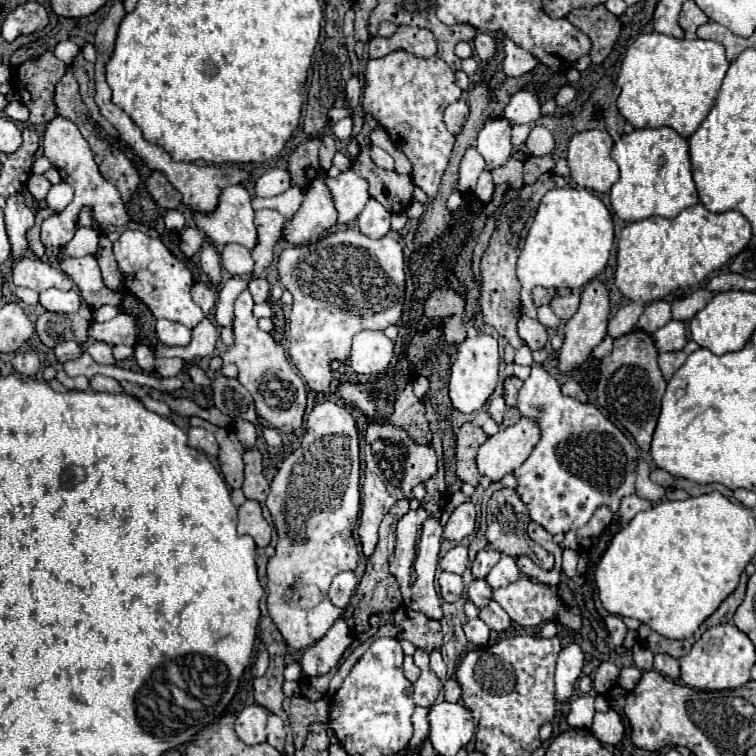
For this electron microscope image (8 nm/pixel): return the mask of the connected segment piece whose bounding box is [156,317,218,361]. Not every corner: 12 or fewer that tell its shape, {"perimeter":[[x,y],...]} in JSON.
{"perimeter":[[204,317],[192,329],[188,347],[158,343],[158,357],[186,361],[208,357],[218,341],[218,327]]}

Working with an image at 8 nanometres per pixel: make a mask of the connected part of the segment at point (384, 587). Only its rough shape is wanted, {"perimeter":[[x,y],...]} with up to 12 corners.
{"perimeter":[[398,501],[380,523],[380,539],[342,617],[354,633],[374,613],[396,611],[402,595],[388,571],[396,523],[410,511]]}

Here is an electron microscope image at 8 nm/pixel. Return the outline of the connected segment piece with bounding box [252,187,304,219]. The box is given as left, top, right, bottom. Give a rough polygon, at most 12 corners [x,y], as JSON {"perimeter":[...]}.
{"perimeter":[[300,187],[270,199],[252,199],[254,211],[274,209],[284,219],[298,211],[304,199]]}

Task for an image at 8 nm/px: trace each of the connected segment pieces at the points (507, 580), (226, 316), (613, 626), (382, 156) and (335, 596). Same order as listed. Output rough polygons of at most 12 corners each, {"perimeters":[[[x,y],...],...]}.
{"perimeters":[[[502,555],[486,575],[492,589],[520,577],[516,559]],[[246,279],[228,281],[216,305],[216,323],[232,327],[234,301]],[[618,615],[606,617],[606,629],[614,647],[626,637],[626,625]],[[372,145],[370,159],[382,169],[392,169],[392,159],[384,149]],[[352,571],[336,575],[330,601],[344,609],[352,597],[358,579]]]}

